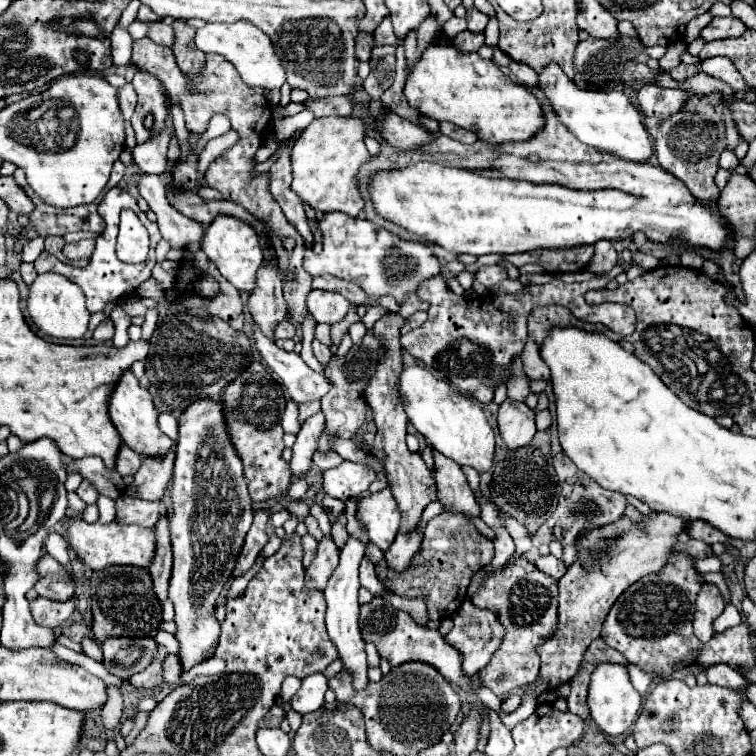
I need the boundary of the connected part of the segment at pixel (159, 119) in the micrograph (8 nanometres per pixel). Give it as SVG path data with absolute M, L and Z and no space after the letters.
M138 70L132 84L138 94L136 112L132 116L132 128L136 132L136 142L142 144L144 140L152 138L156 132L162 130L170 106L166 90L156 76Z

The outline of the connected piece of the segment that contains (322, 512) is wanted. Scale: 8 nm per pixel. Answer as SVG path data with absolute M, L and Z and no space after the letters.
M312 504L312 506L310 506L310 514L312 514L312 516L318 520L320 530L322 530L324 534L330 534L332 524L330 524L330 518L328 518L326 508L324 508L324 506L320 506L320 504Z

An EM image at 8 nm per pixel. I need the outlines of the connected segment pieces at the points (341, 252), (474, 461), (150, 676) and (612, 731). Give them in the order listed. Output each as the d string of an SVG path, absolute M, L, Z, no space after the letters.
M334 212L326 214L324 220L320 220L320 230L324 234L324 250L322 254L306 250L304 254L306 272L312 276L334 274L338 278L350 280L358 284L368 296L378 298L390 294L400 304L406 294L416 292L422 280L436 276L440 272L440 262L426 244L400 240L370 220Z
M418 364L402 370L398 380L398 392L400 398L404 398L404 410L408 414L408 420L422 436L426 436L434 450L452 458L460 466L466 464L478 472L486 472L492 466L494 432L478 402L458 392L448 380L436 378L428 368Z
M158 654L154 658L154 662L144 672L134 674L128 682L136 688L142 688L142 690L152 690L152 688L160 686L164 682L162 680L162 660L164 660L164 654Z
M610 662L598 664L598 668L592 672L586 702L588 702L588 708L590 708L590 718L608 736L618 736L618 734L628 732L632 728L634 720L638 718L638 710L642 706L640 694L630 684L628 670L622 664L610 664Z

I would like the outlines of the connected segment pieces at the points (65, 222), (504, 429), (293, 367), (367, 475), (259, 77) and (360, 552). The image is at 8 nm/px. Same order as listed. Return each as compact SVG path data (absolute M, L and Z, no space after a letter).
M32 190L28 192L30 200L34 200L34 212L30 214L30 222L40 236L50 236L50 232L102 232L104 220L96 212L104 192L90 204L80 204L78 208L52 208L44 204Z
M506 398L498 408L498 430L510 450L526 446L536 434L534 412L524 402Z
M252 322L250 330L254 334L254 346L260 352L262 360L280 376L294 402L320 400L330 390L324 376L308 368L296 352L280 350L272 340L268 340L268 336L262 334L256 322Z
M342 462L336 468L330 468L322 474L322 488L328 496L332 498L352 498L360 496L368 490L368 486L374 482L374 470L366 468L364 464L354 464L354 462Z
M238 20L232 24L208 22L196 30L194 40L202 52L216 52L226 56L226 60L230 60L236 66L236 70L240 72L240 76L246 80L248 86L260 86L272 90L272 88L280 88L286 82L286 72L280 66L278 56L274 54L268 34L264 34L258 26L250 24L248 20Z
M348 538L348 542L344 544L344 548L340 550L340 564L336 566L334 574L330 576L326 588L324 588L324 598L326 598L326 604L328 604L328 610L326 610L326 628L328 628L328 636L330 640L334 642L336 650L338 650L338 660L342 660L344 664L344 670L348 670L348 674L352 676L352 688L356 692L362 692L368 684L368 666L366 666L366 652L364 652L364 640L360 636L360 630L358 630L358 608L360 608L360 602L358 602L358 588L360 588L360 582L358 582L358 564L364 556L364 544L356 538Z

